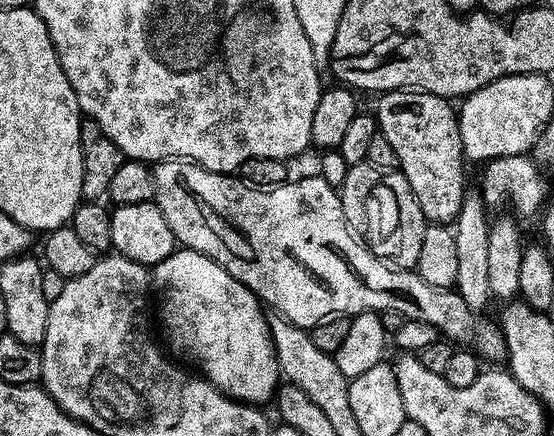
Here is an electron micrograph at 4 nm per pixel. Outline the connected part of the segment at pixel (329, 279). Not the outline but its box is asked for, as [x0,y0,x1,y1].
[152,160,507,366]

